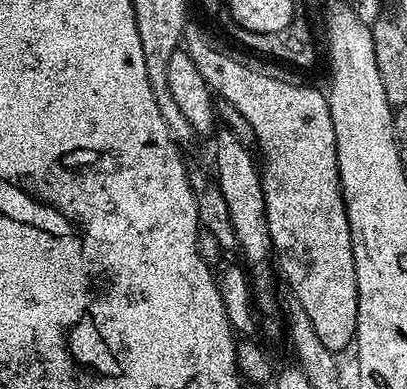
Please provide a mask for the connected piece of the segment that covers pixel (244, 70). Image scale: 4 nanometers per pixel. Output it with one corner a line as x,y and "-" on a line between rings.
195,21
185,26
182,47
194,57
198,73
202,73
213,92
230,101
254,131
262,160
260,180
274,263
292,290
291,298
306,309
306,317
310,317
314,333
318,333
318,341
326,349
335,353
353,346
358,285
327,94
239,63
234,56
219,51

